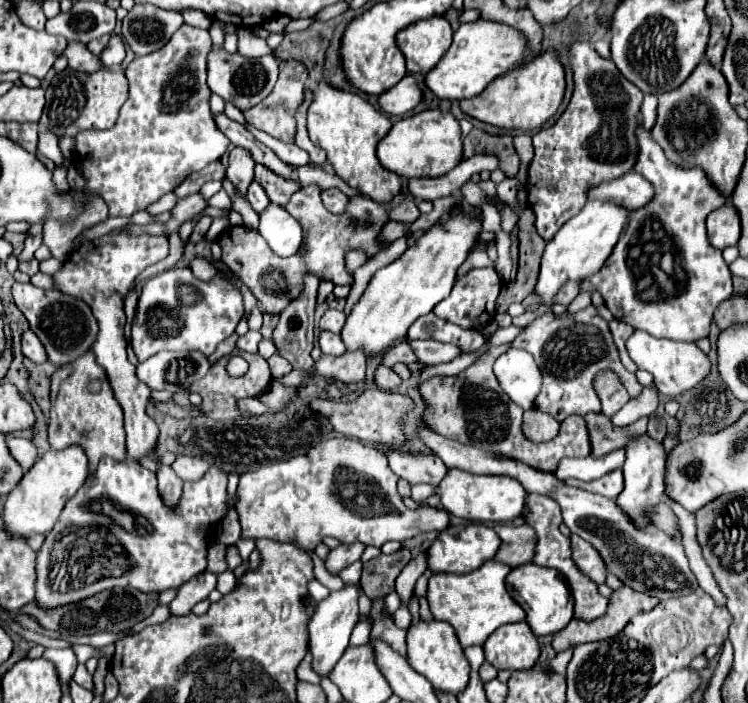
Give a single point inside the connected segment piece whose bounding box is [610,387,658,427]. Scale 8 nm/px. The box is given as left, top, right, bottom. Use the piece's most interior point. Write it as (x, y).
(647, 402)

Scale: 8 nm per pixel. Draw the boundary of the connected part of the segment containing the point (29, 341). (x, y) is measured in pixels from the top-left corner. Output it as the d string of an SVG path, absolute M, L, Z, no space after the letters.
M26 331L22 335L22 353L34 363L46 363L48 361L48 353L46 353L44 345L40 343L40 339L32 331Z

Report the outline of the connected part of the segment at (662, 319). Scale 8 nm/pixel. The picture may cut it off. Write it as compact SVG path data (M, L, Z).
M640 127L640 155L634 167L636 173L646 177L656 187L656 199L648 207L630 213L620 241L616 243L606 265L586 277L592 287L602 295L606 307L614 319L628 323L634 329L644 329L654 337L666 337L674 341L696 343L708 337L714 309L732 295L732 275L722 257L722 251L712 247L706 231L706 217L710 211L722 207L726 197L714 187L712 179L700 167L680 167L664 157L662 147Z

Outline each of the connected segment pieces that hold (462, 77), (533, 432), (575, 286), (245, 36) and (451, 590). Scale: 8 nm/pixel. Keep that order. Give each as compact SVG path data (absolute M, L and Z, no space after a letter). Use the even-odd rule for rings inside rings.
M478 19L458 27L450 49L444 53L440 63L428 71L424 83L438 99L460 101L466 97L476 97L494 79L494 75L526 65L530 59L524 55L524 37L518 31L512 31L512 27L502 23L488 23Z
M528 409L523 413L522 429L531 441L536 443L547 442L558 435L560 423L554 421L550 415L544 415L542 411Z
M568 281L564 283L564 287L560 287L560 291L554 295L554 303L560 303L560 305L568 305L580 291L580 283L576 281Z
M238 29L238 53L244 57L260 57L260 55L274 55L274 51L266 45L264 39L250 35L248 29Z
M488 561L484 567L468 575L444 575L434 573L428 583L428 603L436 621L446 621L454 627L462 649L470 645L482 645L492 631L506 623L518 623L526 617L524 609L508 595L504 579L510 573L508 565Z

